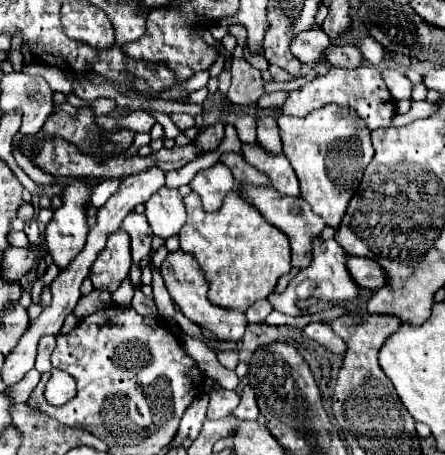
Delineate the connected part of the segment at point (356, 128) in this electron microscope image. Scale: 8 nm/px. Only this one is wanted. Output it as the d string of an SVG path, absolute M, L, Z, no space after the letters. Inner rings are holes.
M324 105L322 109L310 111L306 117L278 115L278 127L284 155L300 179L302 199L308 201L312 211L318 213L326 225L338 229L348 201L356 193L358 181L374 157L370 129L366 129L366 123L354 113L354 109L344 109L340 105Z

